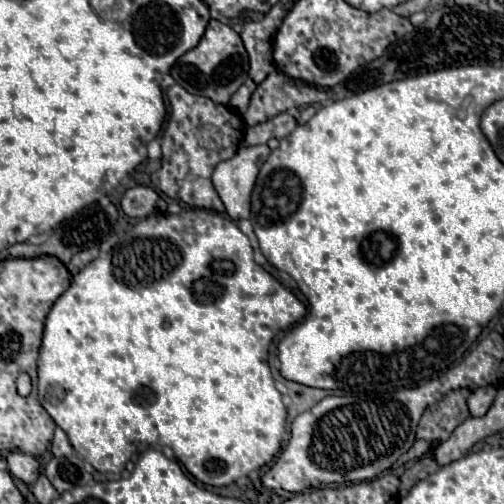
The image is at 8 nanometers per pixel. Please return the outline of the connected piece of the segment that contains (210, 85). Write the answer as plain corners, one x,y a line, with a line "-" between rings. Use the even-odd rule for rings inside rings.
211,20
201,42
175,62
171,76
187,92
207,96
217,104
229,104
235,90
247,80
247,72
249,72
249,58
241,42
241,36
231,26
221,24
219,20

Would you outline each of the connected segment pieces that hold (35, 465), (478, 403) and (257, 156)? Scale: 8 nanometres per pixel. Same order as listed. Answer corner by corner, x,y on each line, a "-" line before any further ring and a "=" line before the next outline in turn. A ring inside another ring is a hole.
9,452
7,466
15,478
23,480
29,486
37,480
37,476
41,472
41,462
29,454
23,454
23,452
=
485,386
485,388
473,390
471,396
467,398
469,414
471,416
485,416
485,412
489,410
489,406
495,400
495,394
497,394
497,388
493,388
493,386
=
243,146
213,172
213,186
233,220
249,218
249,198
263,154
267,154
267,146

